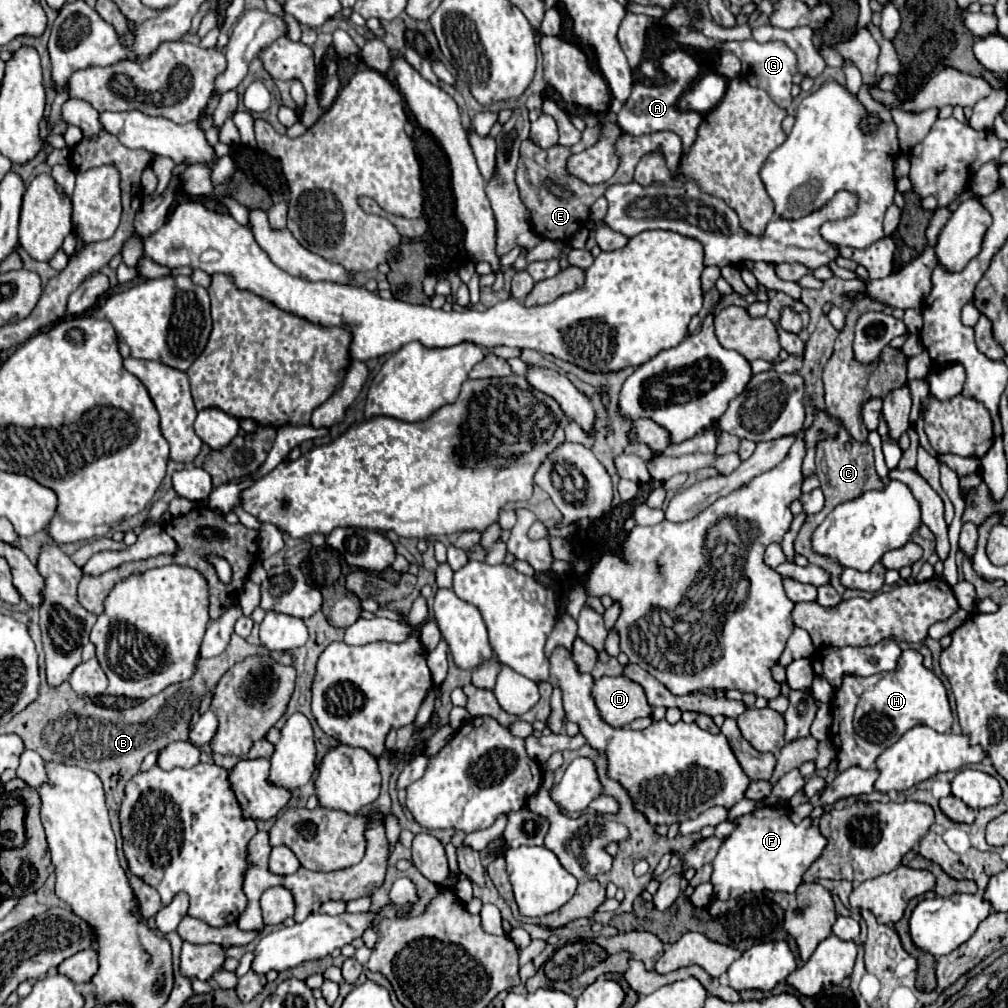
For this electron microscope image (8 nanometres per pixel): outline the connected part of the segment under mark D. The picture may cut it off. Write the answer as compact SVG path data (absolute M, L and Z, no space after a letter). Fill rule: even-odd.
M624 675L600 677L594 681L592 693L602 719L612 727L624 727L652 713L644 687Z

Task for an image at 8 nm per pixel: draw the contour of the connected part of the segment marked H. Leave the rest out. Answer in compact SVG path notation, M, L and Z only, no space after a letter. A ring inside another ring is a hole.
M914 649L902 651L896 669L890 673L876 674L868 679L850 677L850 675L844 677L842 687L834 693L830 709L834 715L830 727L830 741L836 748L838 771L846 771L850 767L870 769L876 757L884 749L894 745L914 725L926 725L938 733L948 733L952 727L952 711L948 705L946 687L932 671L924 669L922 655ZM852 715L854 715L856 741L852 733Z

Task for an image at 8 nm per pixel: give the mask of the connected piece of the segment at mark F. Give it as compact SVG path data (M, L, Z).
M762 807L742 815L738 817L736 831L724 839L714 859L714 897L728 901L748 891L794 893L802 883L802 875L822 855L824 847L826 839L810 817L794 825L784 807Z

